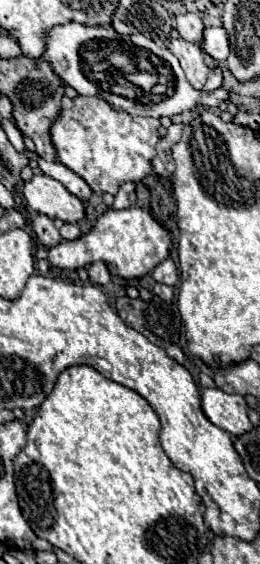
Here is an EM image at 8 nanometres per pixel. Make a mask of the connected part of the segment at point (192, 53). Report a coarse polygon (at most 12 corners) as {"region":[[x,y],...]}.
{"region":[[183,38],[169,40],[187,80],[195,88],[207,82],[201,48]]}

